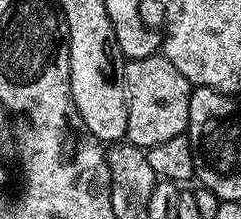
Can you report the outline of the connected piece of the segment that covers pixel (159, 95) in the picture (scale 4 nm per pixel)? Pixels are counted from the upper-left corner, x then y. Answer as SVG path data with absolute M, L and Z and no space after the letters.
M158 52L146 58L131 58L125 62L125 91L127 92L127 132L125 138L133 146L148 148L163 144L175 136L185 134L189 129L191 92L193 86Z

